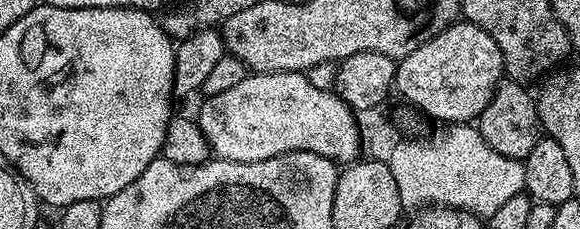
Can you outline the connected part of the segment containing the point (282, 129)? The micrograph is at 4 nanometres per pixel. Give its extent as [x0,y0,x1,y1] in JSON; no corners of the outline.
[198,70,362,164]

